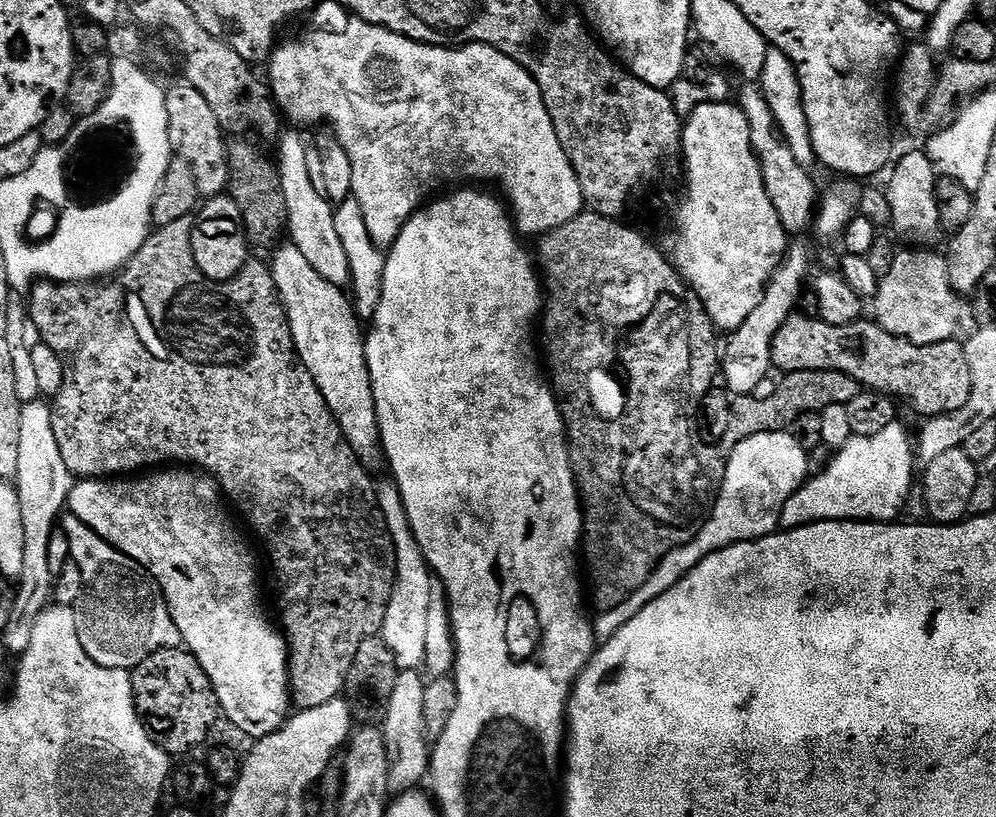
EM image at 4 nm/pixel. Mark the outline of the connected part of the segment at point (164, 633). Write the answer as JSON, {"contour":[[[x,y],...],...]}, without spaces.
{"contour":[[[68,514],[62,520],[62,532],[69,540],[69,554],[71,563],[78,566],[81,571],[83,592],[75,605],[76,629],[78,630],[78,642],[82,642],[82,650],[98,666],[107,668],[134,669],[150,654],[158,650],[170,650],[181,647],[180,631],[170,614],[164,597],[156,586],[156,581],[145,572],[144,567],[131,560],[126,554],[122,554],[112,544],[107,544],[86,522],[79,520],[77,516]]]}

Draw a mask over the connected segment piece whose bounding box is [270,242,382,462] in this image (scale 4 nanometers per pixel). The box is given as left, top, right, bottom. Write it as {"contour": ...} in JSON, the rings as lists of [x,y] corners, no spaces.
{"contour":[[[281,243],[271,256],[272,277],[280,292],[280,301],[284,303],[284,313],[288,315],[292,341],[300,360],[310,378],[314,378],[322,398],[326,398],[326,406],[334,414],[348,445],[361,461],[379,461],[382,445],[376,421],[374,390],[364,353],[366,336],[362,328],[360,332],[362,321],[356,315],[353,301],[344,297],[345,289],[341,285],[326,282],[326,278],[310,266],[296,244]]]}

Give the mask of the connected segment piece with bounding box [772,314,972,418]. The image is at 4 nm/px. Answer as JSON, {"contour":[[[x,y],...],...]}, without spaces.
{"contour":[[[799,314],[789,316],[772,339],[773,369],[781,368],[784,374],[802,370],[841,372],[858,381],[861,389],[897,401],[909,400],[913,410],[921,412],[924,418],[947,416],[949,412],[957,412],[966,406],[972,379],[970,362],[959,339],[943,340],[937,344],[915,344],[890,334],[879,324],[868,320],[861,318],[854,324],[839,328],[819,318]]]}

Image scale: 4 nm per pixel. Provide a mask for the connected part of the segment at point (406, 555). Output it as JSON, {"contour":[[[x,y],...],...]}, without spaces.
{"contour":[[[406,528],[395,531],[398,541],[396,584],[386,610],[382,638],[396,659],[396,667],[401,670],[416,670],[423,665],[426,654],[426,613],[430,610],[430,594],[434,587],[434,576],[424,558],[424,551],[417,546]]]}

